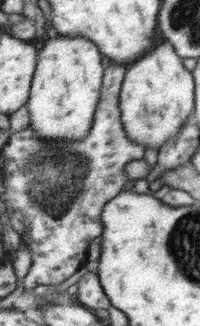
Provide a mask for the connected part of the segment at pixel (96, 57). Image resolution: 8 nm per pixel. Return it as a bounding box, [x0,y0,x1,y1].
[28,35,107,142]

